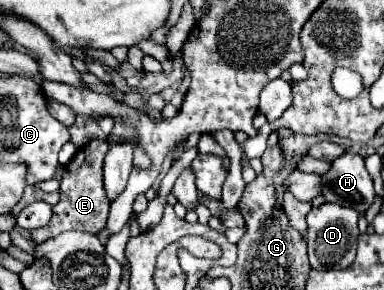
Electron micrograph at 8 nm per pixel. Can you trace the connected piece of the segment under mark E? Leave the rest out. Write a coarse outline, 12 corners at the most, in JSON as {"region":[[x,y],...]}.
{"region":[[95,139],[65,165],[63,199],[33,229],[43,243],[63,231],[99,233],[109,215]]}

